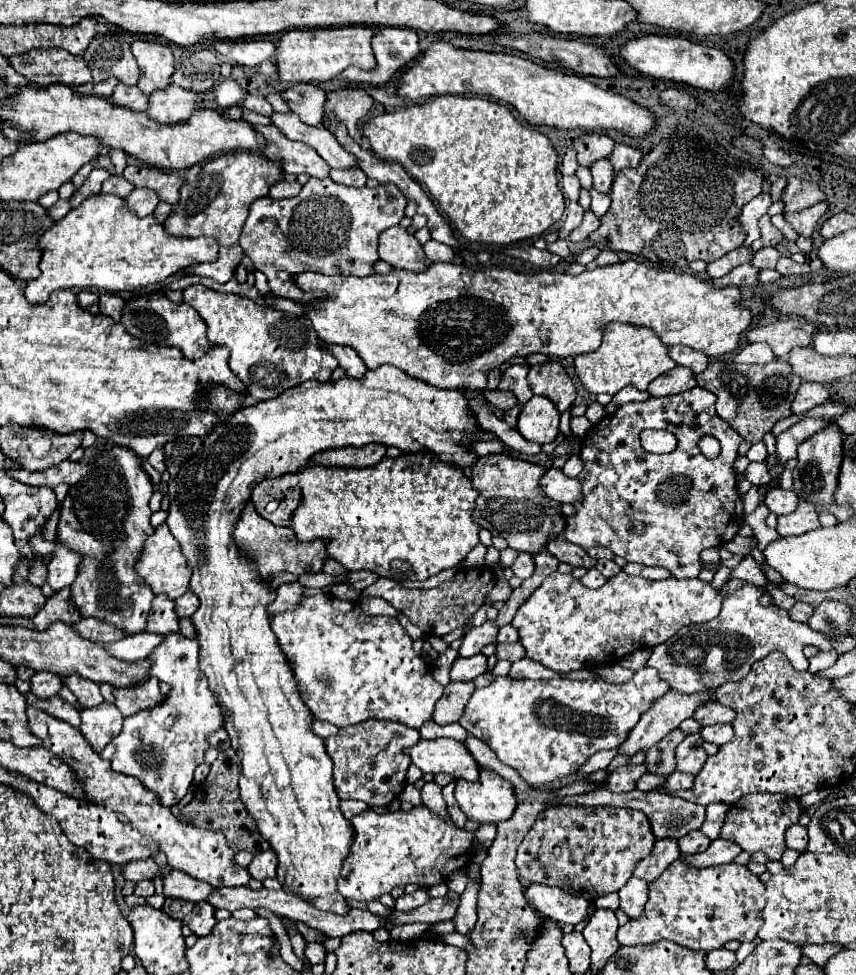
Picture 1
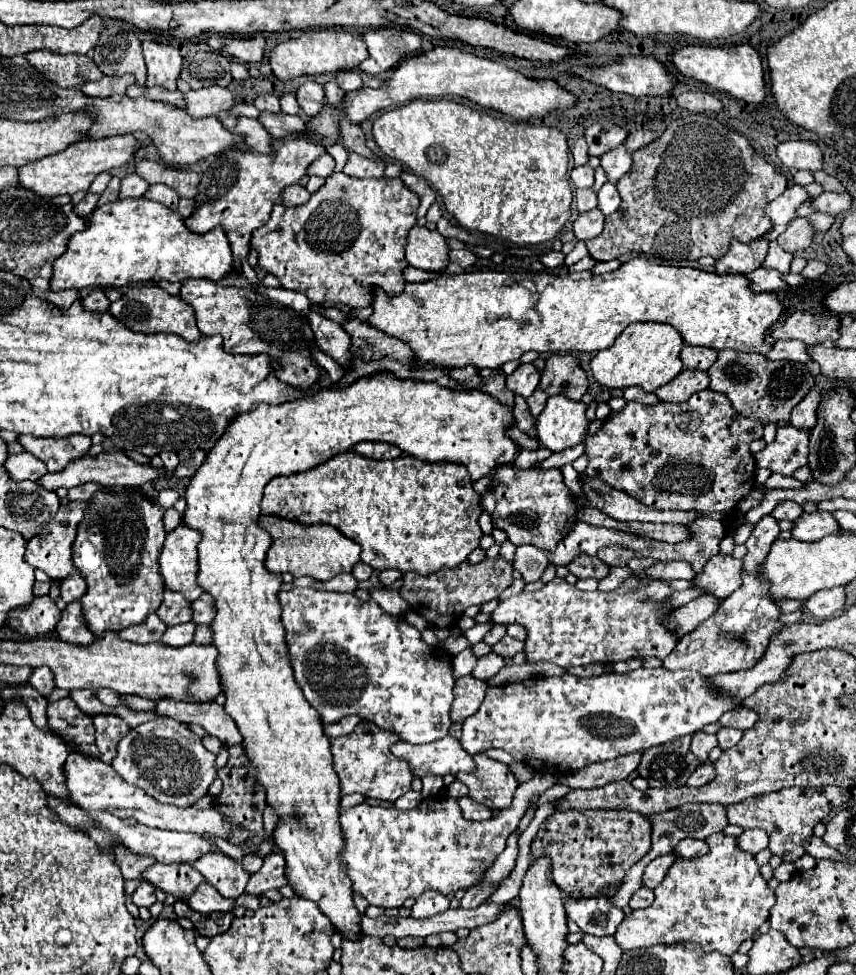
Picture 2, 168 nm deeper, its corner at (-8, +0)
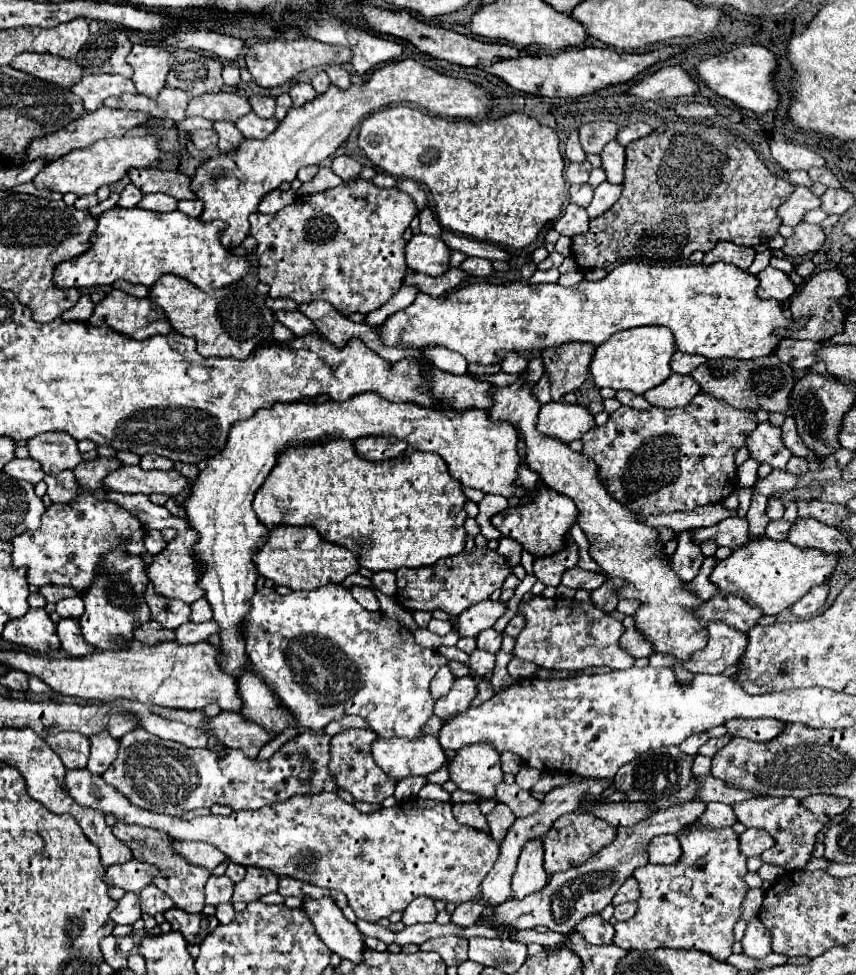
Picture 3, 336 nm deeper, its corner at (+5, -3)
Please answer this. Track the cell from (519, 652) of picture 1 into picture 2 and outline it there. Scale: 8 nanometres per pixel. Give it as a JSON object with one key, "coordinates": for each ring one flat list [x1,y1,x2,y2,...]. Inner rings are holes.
{"coordinates":[[505,635,505,637,503,637,501,641,497,641,491,649,493,649,493,653,497,653,497,655,501,655,501,657,513,657,515,653,519,653,519,651,523,649,523,641,517,641,517,639]]}

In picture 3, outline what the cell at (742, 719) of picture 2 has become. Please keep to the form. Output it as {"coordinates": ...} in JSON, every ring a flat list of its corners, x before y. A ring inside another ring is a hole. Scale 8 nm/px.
{"coordinates":[[734,718,724,724,730,736,742,736,746,740,754,742,768,742,776,734,782,732,782,722,776,722,774,718,756,718,756,720,744,720,744,718]]}

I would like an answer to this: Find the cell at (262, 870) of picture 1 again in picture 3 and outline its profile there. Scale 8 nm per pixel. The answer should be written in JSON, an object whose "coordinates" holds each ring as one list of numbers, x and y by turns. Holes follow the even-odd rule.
{"coordinates":[[248,866,244,880,234,886,232,902,254,902,262,894,278,890,278,876,272,870,260,870,256,866]]}

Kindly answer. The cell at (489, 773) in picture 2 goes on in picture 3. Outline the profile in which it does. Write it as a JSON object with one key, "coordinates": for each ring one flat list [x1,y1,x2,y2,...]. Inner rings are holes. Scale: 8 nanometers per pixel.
{"coordinates":[[464,746,460,754,448,766,450,780,464,792,476,794,478,800,496,798,496,786,502,784,502,770,500,770,500,756,492,746]]}

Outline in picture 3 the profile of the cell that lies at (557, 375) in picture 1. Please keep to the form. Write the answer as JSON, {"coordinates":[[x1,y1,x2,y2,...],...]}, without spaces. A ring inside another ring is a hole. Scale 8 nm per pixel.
{"coordinates":[[588,344,560,346,560,350,544,350,544,374,550,380,550,394,554,402,560,402,564,394,578,390,586,376,594,348]]}

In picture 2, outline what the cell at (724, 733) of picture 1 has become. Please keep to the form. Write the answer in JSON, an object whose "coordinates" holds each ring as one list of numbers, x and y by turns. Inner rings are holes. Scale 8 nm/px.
{"coordinates":[[723,727,723,729,717,733,719,747,721,747,721,749,729,749,729,747,737,745,737,743,739,743,739,739,741,739,741,735,743,735,743,731,737,731,737,729,727,729,727,727]]}

